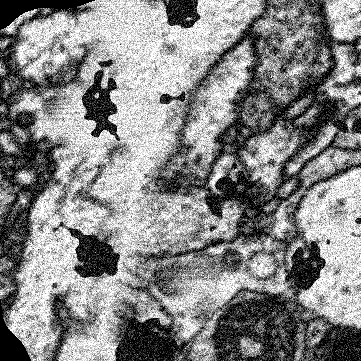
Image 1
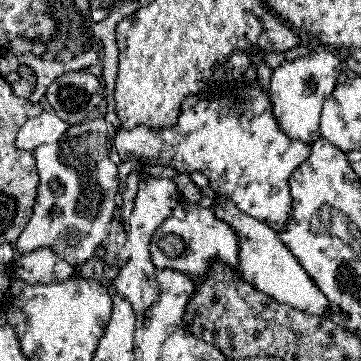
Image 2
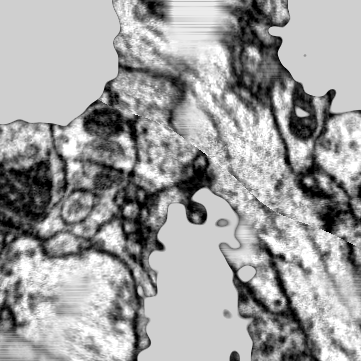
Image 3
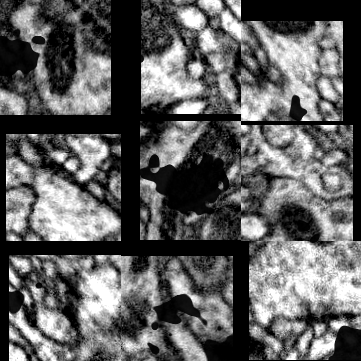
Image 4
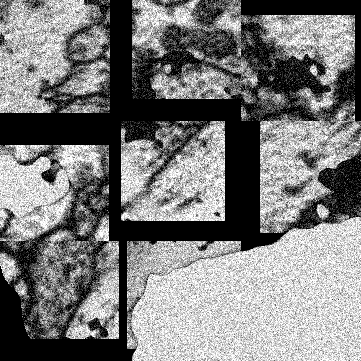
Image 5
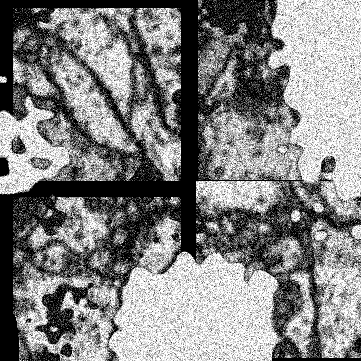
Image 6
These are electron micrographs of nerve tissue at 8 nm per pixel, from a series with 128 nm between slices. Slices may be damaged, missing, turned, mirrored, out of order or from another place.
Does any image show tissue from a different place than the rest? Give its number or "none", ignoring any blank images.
4

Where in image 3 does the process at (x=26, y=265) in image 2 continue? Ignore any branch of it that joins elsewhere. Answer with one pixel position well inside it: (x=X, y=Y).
(x=60, y=244)

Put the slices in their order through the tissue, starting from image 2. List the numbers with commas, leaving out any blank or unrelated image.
2, 6, 3, 1, 5

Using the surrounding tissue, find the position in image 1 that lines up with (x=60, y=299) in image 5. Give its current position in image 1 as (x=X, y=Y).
(x=279, y=16)

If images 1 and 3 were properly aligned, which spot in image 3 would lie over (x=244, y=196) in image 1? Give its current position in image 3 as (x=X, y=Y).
(x=149, y=210)

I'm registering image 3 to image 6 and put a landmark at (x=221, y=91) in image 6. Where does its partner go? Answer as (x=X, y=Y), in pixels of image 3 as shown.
(x=199, y=92)

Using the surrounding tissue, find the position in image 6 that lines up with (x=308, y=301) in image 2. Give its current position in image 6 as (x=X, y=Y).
(x=142, y=149)

